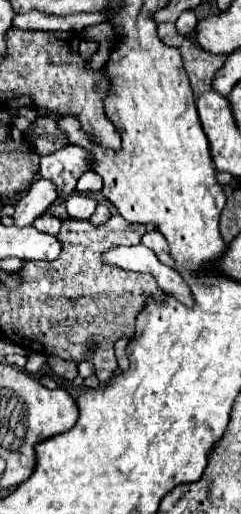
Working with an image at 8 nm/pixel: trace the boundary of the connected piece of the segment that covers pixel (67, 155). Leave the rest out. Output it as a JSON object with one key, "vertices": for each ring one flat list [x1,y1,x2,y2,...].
{"vertices":[[66,146,50,156,42,156,40,160,40,176,48,178,56,184,60,196,70,196,76,188,78,178,92,170,94,156,82,150,80,146]]}

